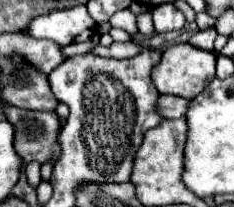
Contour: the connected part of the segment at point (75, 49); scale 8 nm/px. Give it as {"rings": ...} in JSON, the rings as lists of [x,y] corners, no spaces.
{"rings":[[[93,35],[93,39],[87,39],[85,43],[67,45],[67,47],[63,49],[63,55],[65,55],[65,57],[75,57],[75,55],[81,55],[81,53],[89,53],[97,43],[99,43],[99,35]]]}

